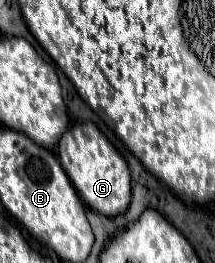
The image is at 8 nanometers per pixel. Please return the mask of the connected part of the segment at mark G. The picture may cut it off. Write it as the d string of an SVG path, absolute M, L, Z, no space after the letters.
M88 126L88 128L84 128L84 132L86 132L84 136L82 136L82 134L74 134L74 132L66 132L66 134L60 138L60 142L58 142L58 160L60 160L60 164L62 164L62 168L66 170L70 182L74 184L74 188L78 190L80 198L84 200L84 204L86 204L88 208L92 208L94 212L98 212L98 214L102 214L102 216L108 216L108 218L118 216L118 214L122 214L122 212L128 208L128 204L130 204L130 170L128 170L128 164L126 164L126 160L114 150L114 146L100 134L98 128L94 130L94 126Z

